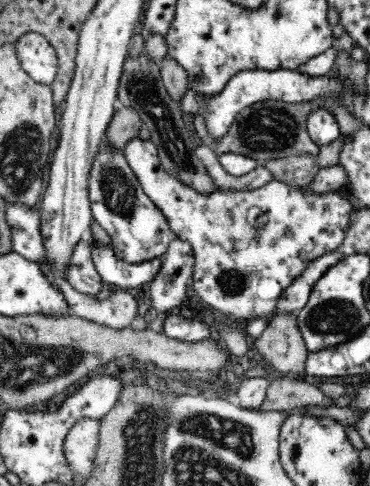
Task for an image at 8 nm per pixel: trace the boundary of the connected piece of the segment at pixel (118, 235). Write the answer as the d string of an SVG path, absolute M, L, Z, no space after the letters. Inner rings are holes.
M102 140L89 174L89 201L94 220L111 237L111 246L117 259L128 264L140 264L147 260L161 258L174 242L176 235L155 203L145 194L143 187L129 166L123 150L116 150Z

